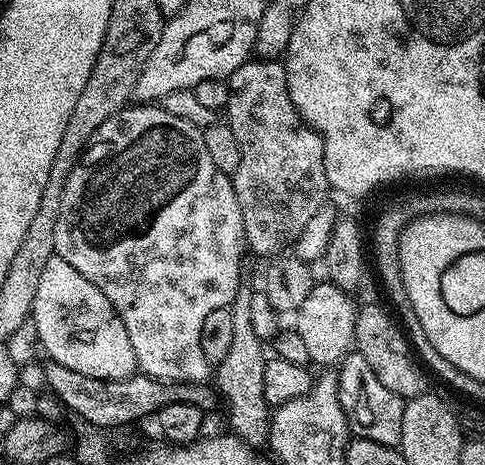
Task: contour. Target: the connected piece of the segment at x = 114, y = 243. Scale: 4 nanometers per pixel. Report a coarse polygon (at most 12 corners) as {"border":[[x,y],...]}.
{"border":[[128,105],[65,181],[55,253],[142,374],[205,383],[247,247],[200,128]]}

